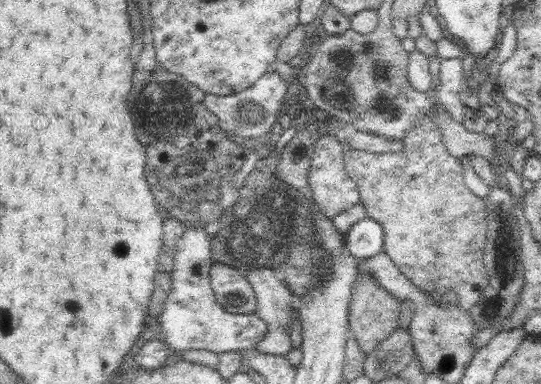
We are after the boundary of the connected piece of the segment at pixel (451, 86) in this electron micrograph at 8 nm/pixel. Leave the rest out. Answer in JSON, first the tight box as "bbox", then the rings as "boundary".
{"bbox":[436,58,466,122],"boundary":[[[452,58],[452,60],[442,60],[440,62],[440,88],[436,90],[438,102],[450,112],[450,116],[456,122],[464,122],[464,100],[462,100],[462,90],[460,90],[460,80],[466,76],[466,58]]]}

